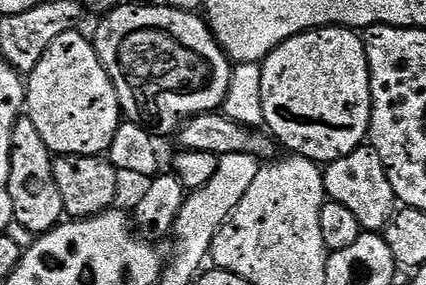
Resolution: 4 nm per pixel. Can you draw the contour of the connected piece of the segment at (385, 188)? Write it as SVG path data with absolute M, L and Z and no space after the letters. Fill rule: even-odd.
M369 145L357 147L352 153L340 157L335 163L325 164L326 194L333 202L344 205L360 221L363 232L382 233L390 224L396 210L394 190L388 181L386 167L374 148Z

